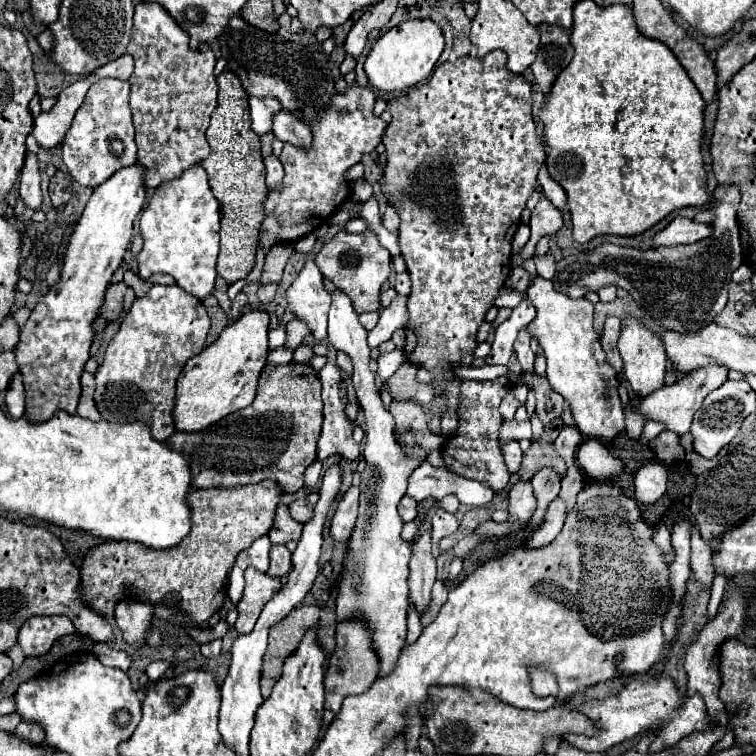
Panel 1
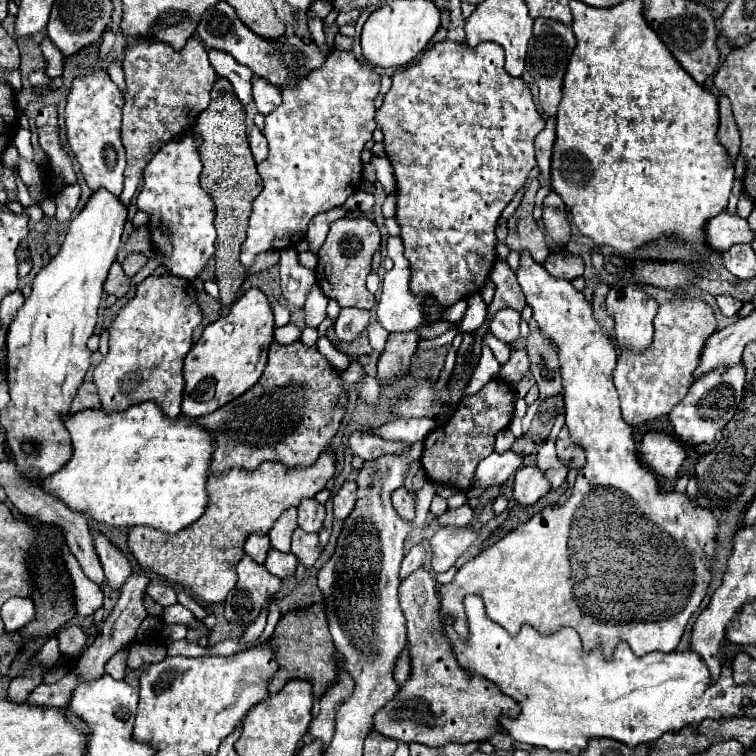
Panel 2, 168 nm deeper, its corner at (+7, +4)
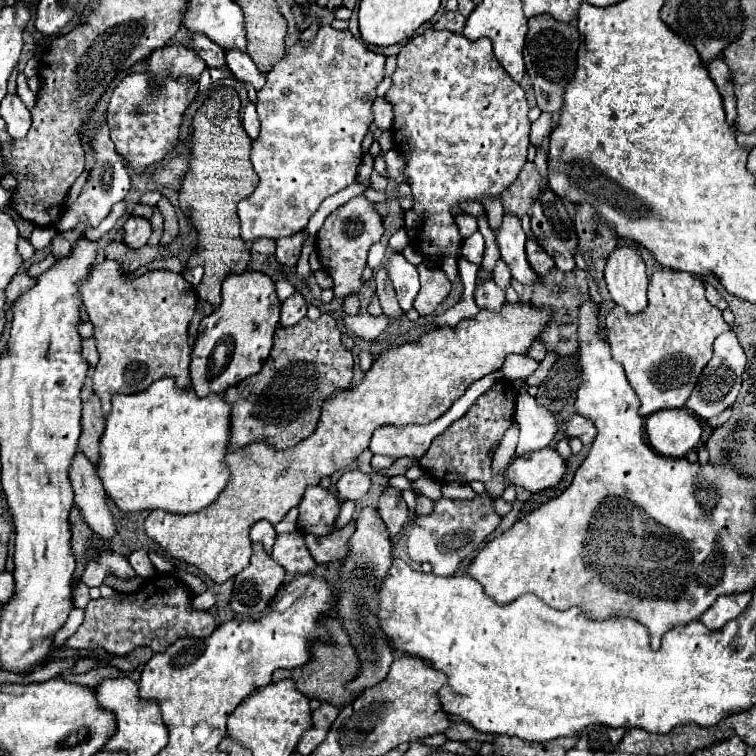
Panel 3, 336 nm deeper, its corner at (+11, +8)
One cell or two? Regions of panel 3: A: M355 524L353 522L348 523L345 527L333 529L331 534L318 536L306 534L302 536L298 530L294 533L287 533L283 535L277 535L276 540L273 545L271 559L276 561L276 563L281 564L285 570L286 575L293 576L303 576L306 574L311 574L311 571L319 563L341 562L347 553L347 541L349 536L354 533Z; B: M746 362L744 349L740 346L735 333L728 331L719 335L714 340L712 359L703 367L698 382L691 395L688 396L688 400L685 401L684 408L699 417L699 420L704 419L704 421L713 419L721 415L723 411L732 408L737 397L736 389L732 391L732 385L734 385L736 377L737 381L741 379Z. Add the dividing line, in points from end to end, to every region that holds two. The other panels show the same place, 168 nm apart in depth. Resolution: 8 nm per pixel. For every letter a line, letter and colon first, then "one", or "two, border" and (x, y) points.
A: two, border (304, 536), (305, 547), (316, 564)
B: one

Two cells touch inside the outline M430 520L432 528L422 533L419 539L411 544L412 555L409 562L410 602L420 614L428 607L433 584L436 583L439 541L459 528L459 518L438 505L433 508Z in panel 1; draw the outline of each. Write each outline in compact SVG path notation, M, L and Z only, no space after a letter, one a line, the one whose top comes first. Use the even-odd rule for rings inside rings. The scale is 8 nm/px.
M435 505L430 520L430 525L432 526L432 552L437 558L440 551L440 539L455 533L455 530L459 528L459 518L457 518L455 514L448 513L445 509L442 509L441 506Z
M432 528L422 533L411 546L408 580L410 602L422 614L428 607L433 584L436 583L437 562L432 552Z

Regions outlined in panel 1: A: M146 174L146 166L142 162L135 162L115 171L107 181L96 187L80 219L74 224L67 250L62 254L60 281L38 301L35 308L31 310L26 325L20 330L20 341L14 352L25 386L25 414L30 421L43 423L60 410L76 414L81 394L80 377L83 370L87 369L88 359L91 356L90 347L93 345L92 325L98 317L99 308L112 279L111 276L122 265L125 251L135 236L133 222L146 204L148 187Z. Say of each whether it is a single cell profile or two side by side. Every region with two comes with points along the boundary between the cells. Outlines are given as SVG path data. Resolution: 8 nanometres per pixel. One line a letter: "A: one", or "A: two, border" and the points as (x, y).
A: one

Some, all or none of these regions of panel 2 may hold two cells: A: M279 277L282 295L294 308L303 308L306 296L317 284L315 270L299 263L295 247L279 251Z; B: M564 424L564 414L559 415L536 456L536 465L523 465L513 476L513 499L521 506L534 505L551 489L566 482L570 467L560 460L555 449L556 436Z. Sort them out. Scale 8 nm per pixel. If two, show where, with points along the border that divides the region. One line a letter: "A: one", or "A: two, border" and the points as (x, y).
A: one
B: two, border (534, 466), (549, 482), (551, 488)

